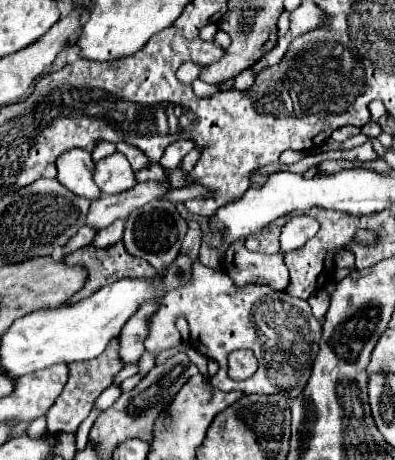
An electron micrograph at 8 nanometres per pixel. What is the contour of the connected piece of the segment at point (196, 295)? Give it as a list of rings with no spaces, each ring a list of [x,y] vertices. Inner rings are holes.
[[[194,262],[190,282],[170,290],[162,298],[160,310],[152,316],[150,334],[144,342],[146,350],[158,354],[180,344],[180,334],[174,324],[178,316],[188,320],[194,350],[220,364],[220,370],[212,376],[214,388],[222,392],[244,390],[246,394],[282,394],[288,400],[294,400],[304,390],[322,336],[322,324],[312,316],[306,300],[278,292],[268,284],[236,286],[222,268],[208,268],[202,262]],[[240,348],[248,348],[256,354],[258,370],[250,380],[234,382],[228,378],[226,358],[232,350]]]

